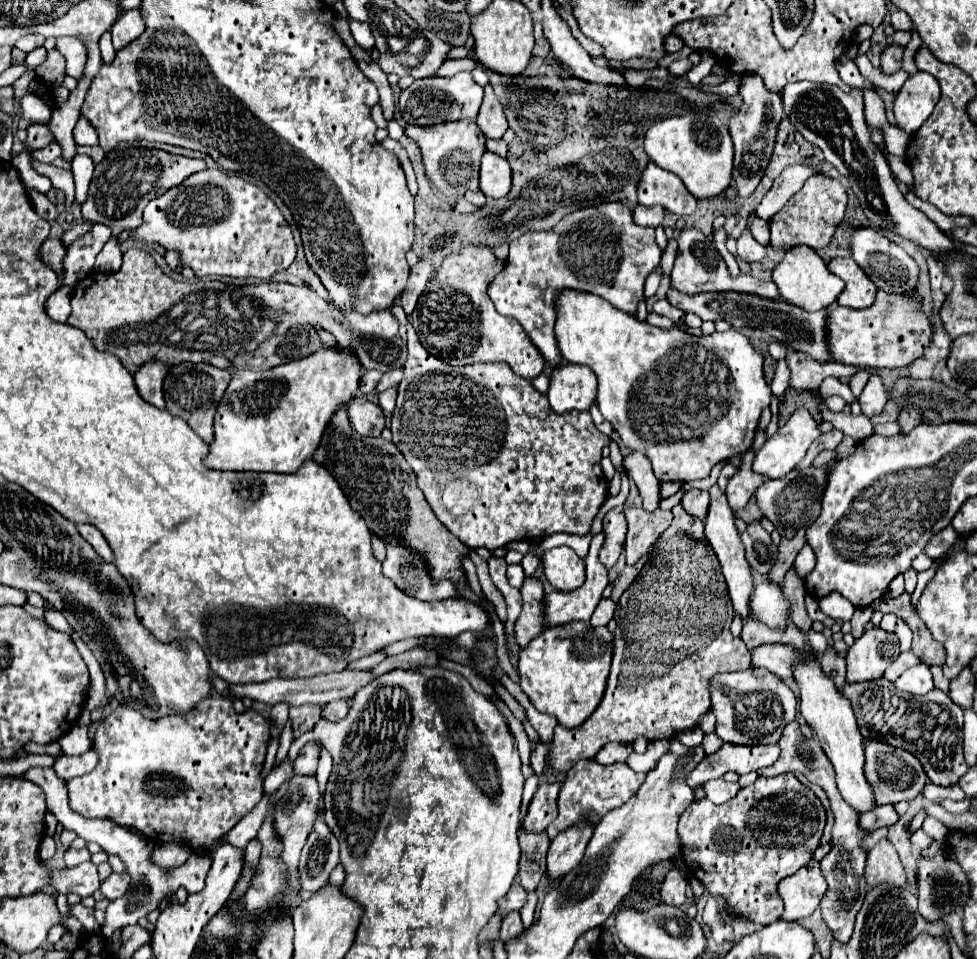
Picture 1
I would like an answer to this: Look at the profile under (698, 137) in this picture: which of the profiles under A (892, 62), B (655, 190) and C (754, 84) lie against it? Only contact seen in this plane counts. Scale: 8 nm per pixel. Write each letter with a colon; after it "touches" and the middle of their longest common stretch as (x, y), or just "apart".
A: apart
B: touches (675, 175)
C: touches (732, 148)

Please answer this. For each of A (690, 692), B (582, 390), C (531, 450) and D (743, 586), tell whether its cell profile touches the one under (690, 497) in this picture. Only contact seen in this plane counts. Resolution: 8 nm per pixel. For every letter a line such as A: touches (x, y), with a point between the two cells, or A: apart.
A: touches (689, 514)
B: apart
C: apart
D: touches (708, 506)

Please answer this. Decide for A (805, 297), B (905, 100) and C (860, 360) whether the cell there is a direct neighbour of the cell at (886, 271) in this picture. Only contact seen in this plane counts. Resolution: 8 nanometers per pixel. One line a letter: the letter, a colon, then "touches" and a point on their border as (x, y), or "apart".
A: apart
B: apart
C: touches (897, 292)

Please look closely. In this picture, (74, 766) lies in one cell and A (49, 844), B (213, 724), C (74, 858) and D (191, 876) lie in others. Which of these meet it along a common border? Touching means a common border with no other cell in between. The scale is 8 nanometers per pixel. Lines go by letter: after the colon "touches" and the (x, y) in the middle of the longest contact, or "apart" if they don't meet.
A: apart
B: touches (91, 770)
C: apart
D: touches (58, 775)

